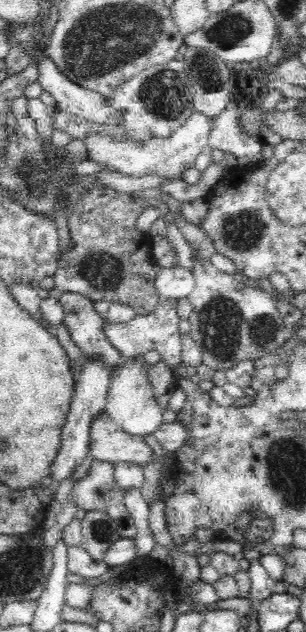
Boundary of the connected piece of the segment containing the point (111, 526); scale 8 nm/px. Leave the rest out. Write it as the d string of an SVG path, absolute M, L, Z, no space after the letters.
M86 511L82 522L83 540L81 546L92 559L102 561L104 551L121 538L117 530L117 522L105 511Z

